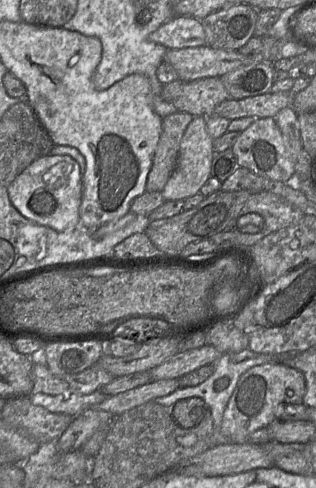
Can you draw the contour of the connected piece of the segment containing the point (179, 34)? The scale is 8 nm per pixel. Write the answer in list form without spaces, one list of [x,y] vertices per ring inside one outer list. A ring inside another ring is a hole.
[[[175,16],[149,35],[149,39],[168,49],[182,49],[206,45],[201,20]]]

